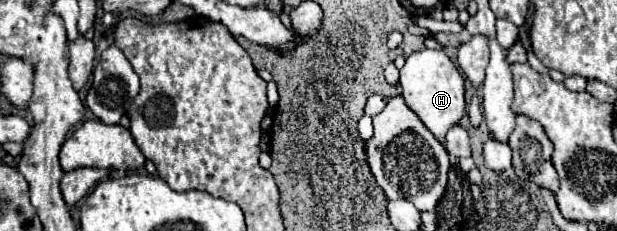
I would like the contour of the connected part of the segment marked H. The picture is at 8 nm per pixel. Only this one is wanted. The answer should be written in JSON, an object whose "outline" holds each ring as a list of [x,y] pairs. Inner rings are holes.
{"outline":[[[421,49],[407,57],[399,83],[403,87],[403,99],[407,107],[423,121],[423,125],[443,143],[445,133],[459,123],[465,113],[465,97],[463,97],[463,77],[453,61],[445,55],[445,51]]]}

